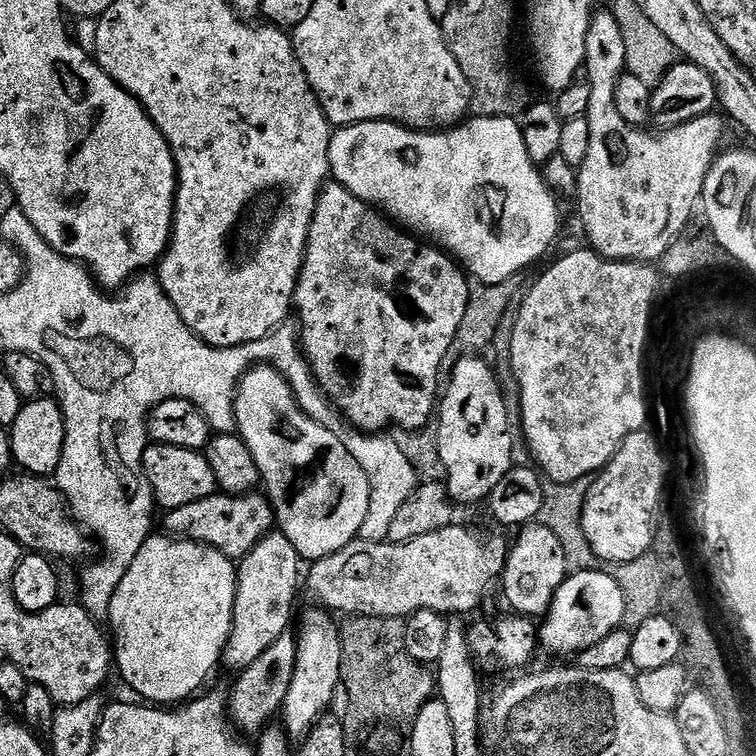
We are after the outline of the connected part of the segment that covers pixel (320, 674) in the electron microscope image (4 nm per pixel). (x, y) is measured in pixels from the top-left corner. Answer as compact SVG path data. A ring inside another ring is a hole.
M309 607L304 616L304 629L298 632L296 665L290 690L282 709L282 727L293 741L302 742L312 733L314 726L325 719L328 707L341 687L339 670L342 663L340 630L333 613L319 607Z

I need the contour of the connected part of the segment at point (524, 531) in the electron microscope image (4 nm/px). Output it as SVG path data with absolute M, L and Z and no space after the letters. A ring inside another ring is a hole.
M539 522L527 523L515 534L517 534L516 541L514 539L511 541L508 561L504 564L504 575L502 577L504 600L512 607L511 611L518 617L543 618L552 608L554 594L558 594L562 582L567 580L570 575L566 554L562 550L562 542L558 542L557 536L546 525Z

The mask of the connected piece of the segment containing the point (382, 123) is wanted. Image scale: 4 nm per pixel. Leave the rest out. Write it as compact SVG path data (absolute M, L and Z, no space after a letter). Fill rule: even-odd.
M476 116L465 119L454 128L439 132L418 132L405 128L402 124L393 124L387 120L371 120L361 124L345 124L337 127L332 133L330 142L331 175L335 183L341 184L350 194L354 194L362 202L371 204L383 215L391 218L397 225L403 226L409 233L419 234L427 238L433 245L443 246L477 281L486 284L496 284L519 277L523 268L531 266L535 260L540 260L548 251L553 251L554 245L560 240L560 204L557 193L548 187L541 169L526 152L526 142L522 142L522 130L519 119L510 116Z

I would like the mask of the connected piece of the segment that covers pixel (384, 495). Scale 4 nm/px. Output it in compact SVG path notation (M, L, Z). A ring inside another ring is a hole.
M331 406L325 407L325 409L322 422L326 426L326 430L339 436L340 441L346 446L346 450L350 450L354 462L358 462L358 466L362 466L368 479L370 510L366 514L366 522L362 522L359 539L370 542L387 541L390 525L393 518L398 515L398 509L402 506L402 502L406 502L406 498L410 498L410 494L416 489L418 475L415 468L410 464L409 459L398 450L398 446L395 445L391 435L369 434L359 430L344 432L346 424L340 413Z

